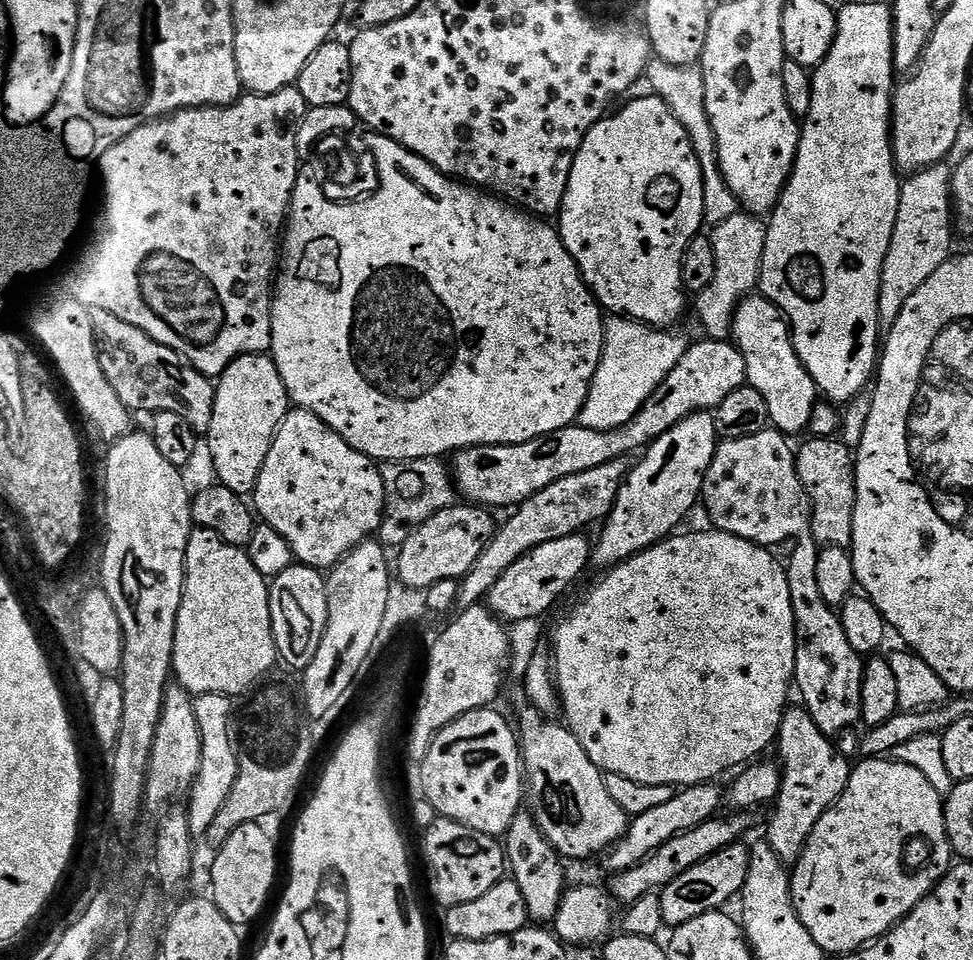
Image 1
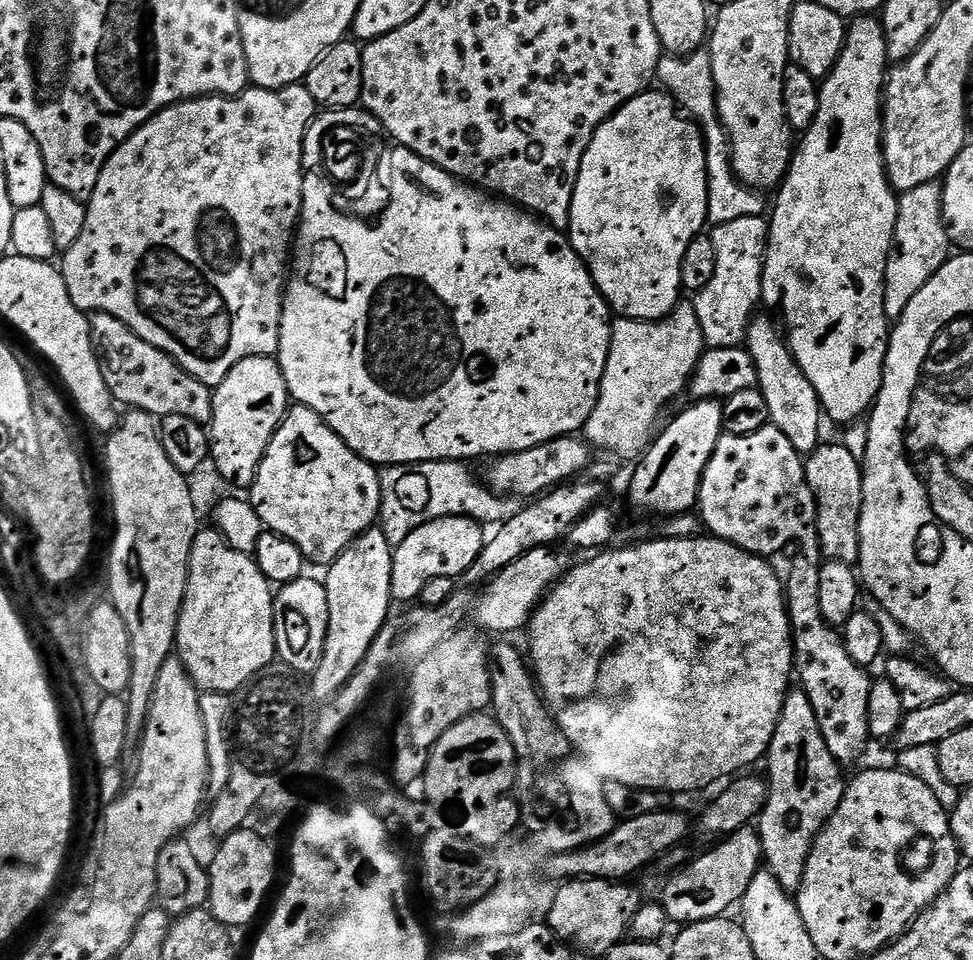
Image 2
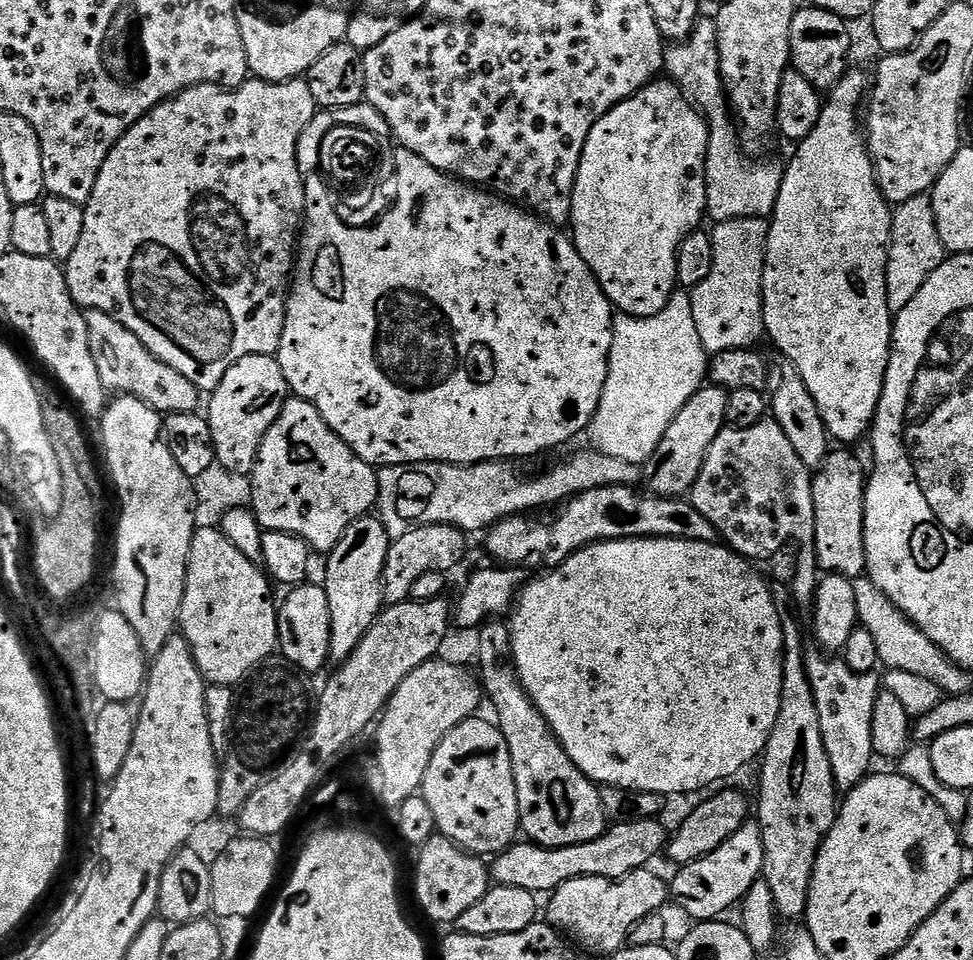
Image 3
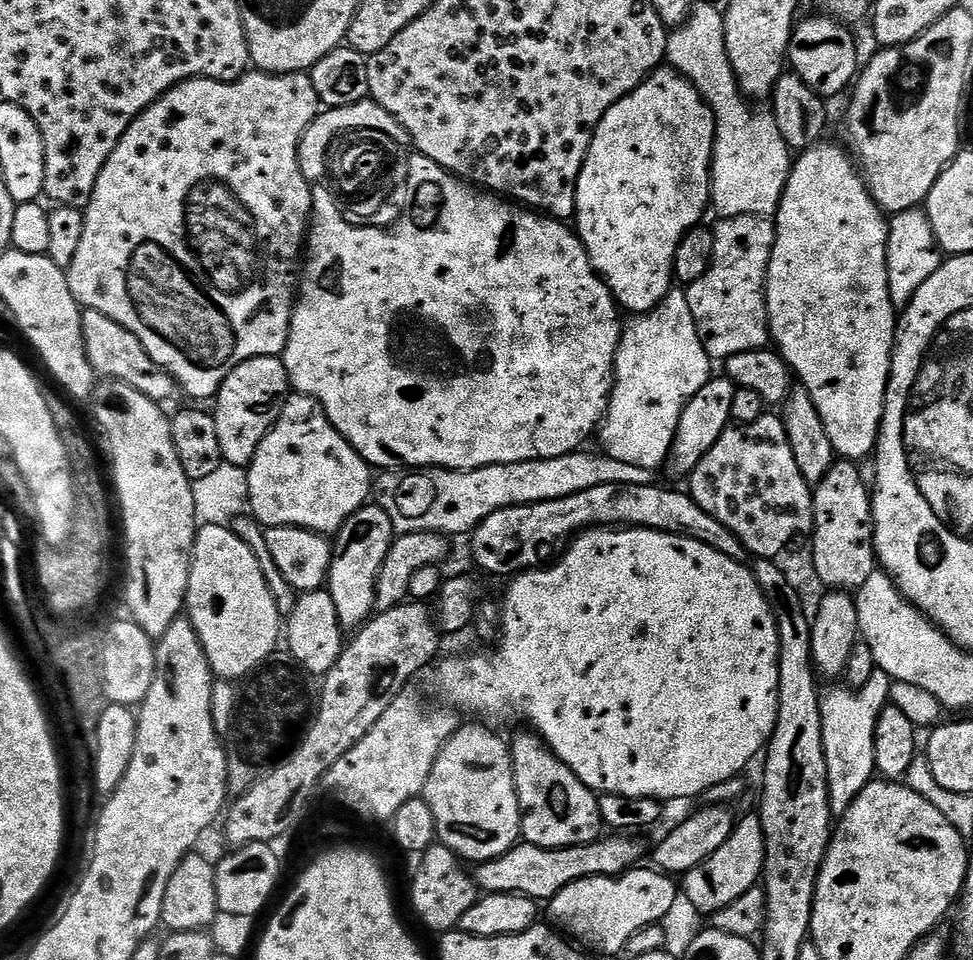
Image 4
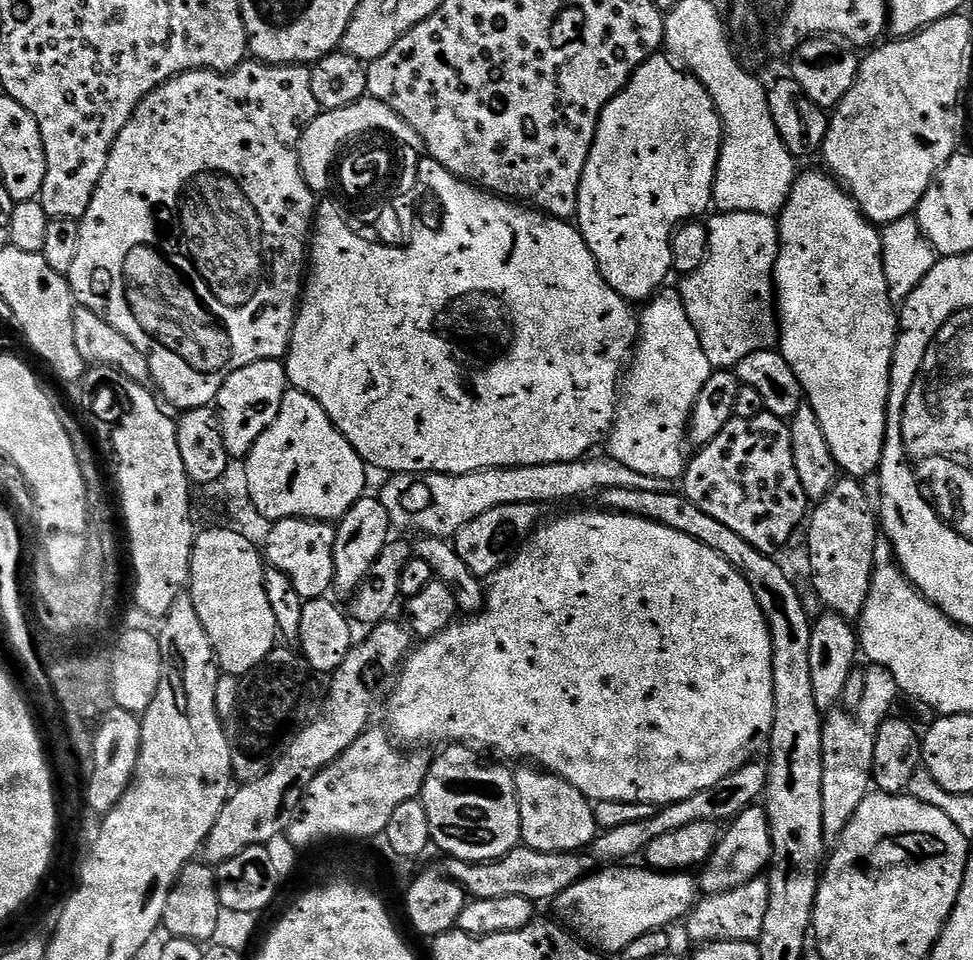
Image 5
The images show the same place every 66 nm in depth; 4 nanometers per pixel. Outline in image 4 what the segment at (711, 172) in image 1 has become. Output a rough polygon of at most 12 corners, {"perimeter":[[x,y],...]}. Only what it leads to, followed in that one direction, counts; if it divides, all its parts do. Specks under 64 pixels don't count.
{"perimeter":[[693,3],[666,64],[716,119],[710,208],[775,217],[794,163],[751,108],[723,11]]}

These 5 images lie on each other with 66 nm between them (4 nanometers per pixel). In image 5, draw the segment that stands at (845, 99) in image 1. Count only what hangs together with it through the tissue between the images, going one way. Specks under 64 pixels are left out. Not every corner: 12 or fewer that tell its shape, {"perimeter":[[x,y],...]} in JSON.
{"perimeter":[[827,171],[778,214],[778,350],[873,475],[898,312],[881,229]]}

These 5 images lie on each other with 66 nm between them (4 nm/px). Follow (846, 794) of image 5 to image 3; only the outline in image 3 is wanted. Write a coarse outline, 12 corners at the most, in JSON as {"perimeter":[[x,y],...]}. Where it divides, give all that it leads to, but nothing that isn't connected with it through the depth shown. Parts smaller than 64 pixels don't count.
{"perimeter":[[805,651],[837,793],[873,771],[876,672]]}

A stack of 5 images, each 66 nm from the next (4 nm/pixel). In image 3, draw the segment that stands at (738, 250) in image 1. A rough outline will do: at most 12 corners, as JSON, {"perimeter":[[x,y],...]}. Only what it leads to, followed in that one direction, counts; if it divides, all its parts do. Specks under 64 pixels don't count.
{"perimeter":[[769,221],[711,229],[714,266],[691,289],[710,354],[765,339]]}

